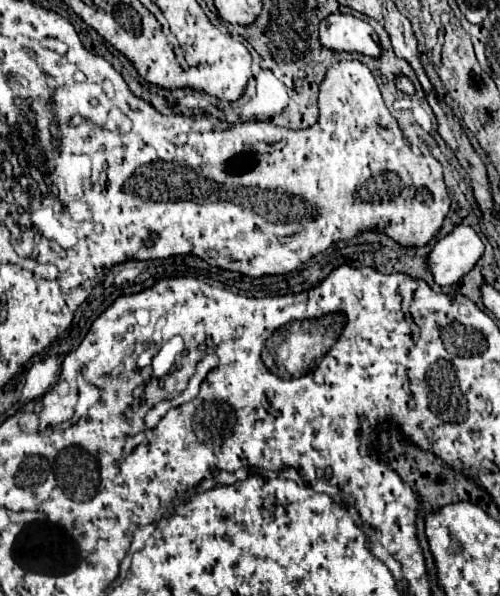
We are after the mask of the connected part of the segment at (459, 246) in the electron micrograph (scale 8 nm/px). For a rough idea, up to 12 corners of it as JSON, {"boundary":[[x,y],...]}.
{"boundary":[[455,226],[427,262],[439,286],[453,286],[483,256],[471,226]]}

